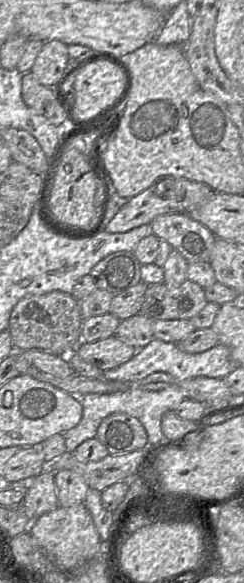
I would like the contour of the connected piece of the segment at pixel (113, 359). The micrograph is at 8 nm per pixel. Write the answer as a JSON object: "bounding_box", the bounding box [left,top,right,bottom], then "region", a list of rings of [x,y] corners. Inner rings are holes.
{"bounding_box":[78,335,138,371],"region":[[[115,335],[91,343],[82,343],[78,355],[102,371],[110,370],[128,362],[138,351]]]}

